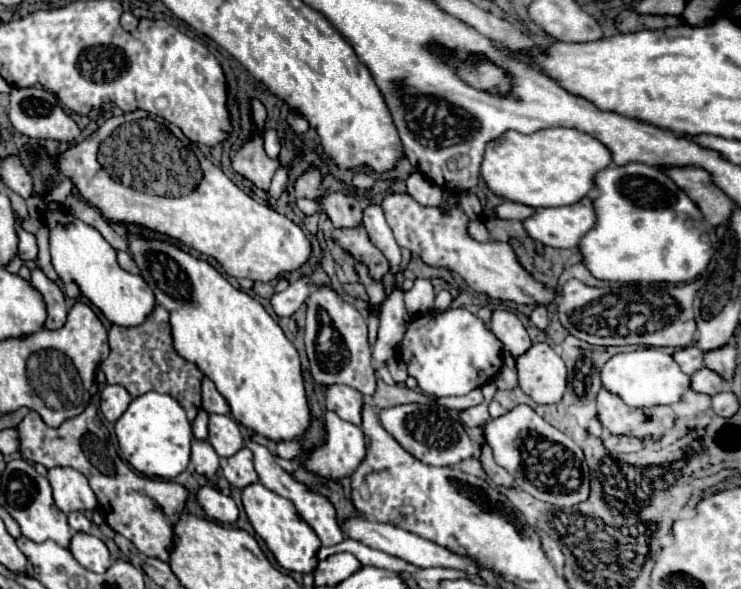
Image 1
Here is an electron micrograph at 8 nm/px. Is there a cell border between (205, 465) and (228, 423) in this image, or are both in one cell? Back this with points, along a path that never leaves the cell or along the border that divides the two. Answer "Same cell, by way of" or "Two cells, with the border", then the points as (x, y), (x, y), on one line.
Two cells, with the border (207, 441), (212, 445), (212, 448), (214, 448), (216, 454), (218, 454), (218, 456), (223, 460)

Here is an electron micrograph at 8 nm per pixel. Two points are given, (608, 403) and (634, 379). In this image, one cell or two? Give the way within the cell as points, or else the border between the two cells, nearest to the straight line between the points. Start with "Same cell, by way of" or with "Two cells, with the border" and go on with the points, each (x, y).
Two cells, with the border (601, 386), (606, 387), (611, 393), (621, 396), (622, 400), (625, 400), (625, 403), (631, 407), (651, 408), (652, 406), (664, 406)

